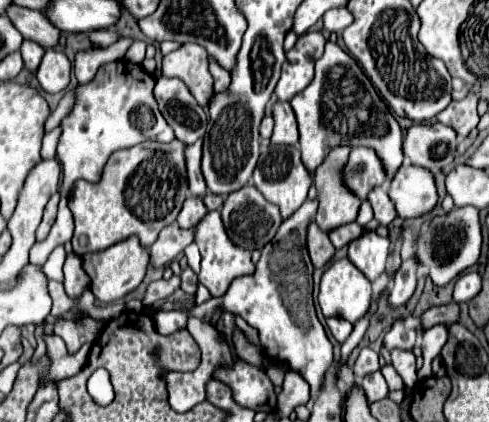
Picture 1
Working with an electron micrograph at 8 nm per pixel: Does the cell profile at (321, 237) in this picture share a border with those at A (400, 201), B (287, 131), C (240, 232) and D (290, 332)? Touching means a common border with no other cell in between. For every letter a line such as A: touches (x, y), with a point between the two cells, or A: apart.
A: apart
B: apart
C: apart
D: touches (305, 242)

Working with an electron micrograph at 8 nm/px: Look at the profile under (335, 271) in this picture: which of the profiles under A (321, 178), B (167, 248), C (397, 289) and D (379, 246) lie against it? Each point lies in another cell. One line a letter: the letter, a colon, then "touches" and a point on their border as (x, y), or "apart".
A: apart
B: apart
C: apart
D: touches (359, 270)

